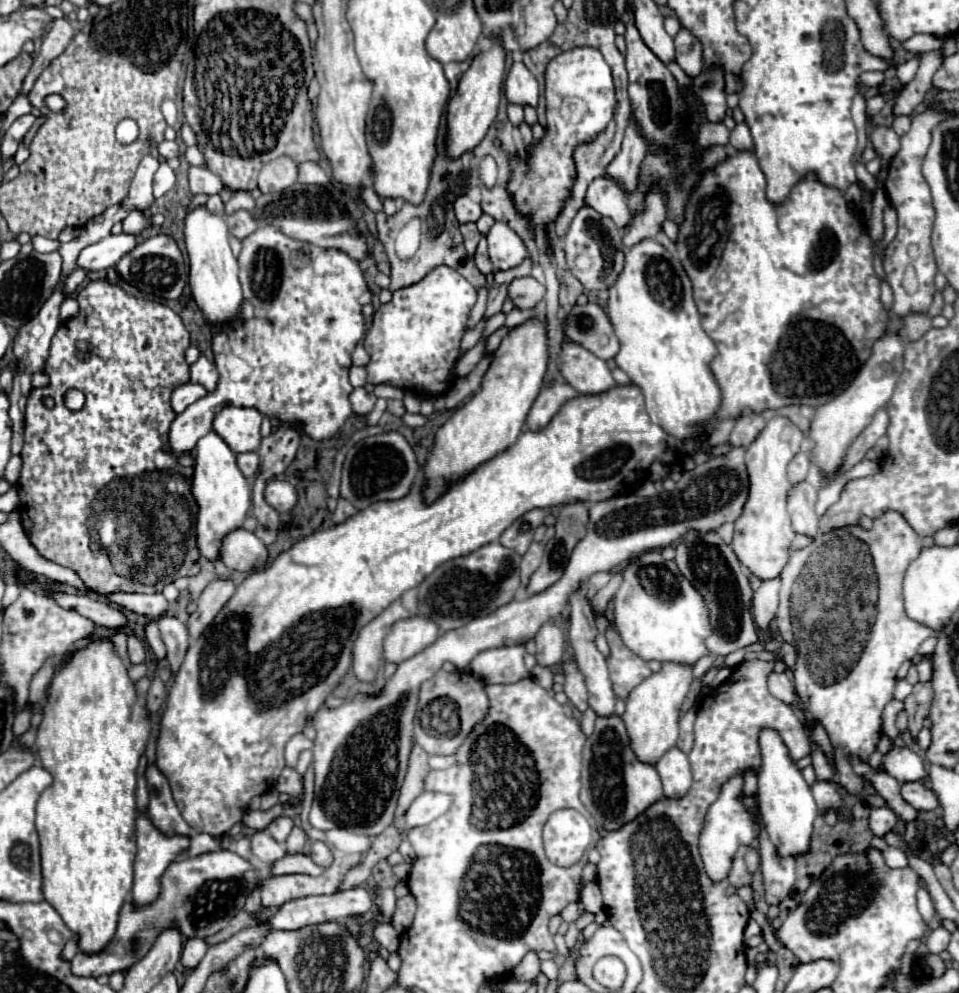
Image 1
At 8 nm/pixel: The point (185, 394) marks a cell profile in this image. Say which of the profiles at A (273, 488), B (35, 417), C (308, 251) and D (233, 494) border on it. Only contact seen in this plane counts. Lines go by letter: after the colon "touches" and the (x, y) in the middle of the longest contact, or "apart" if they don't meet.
A: apart
B: touches (171, 394)
C: touches (192, 403)
D: apart

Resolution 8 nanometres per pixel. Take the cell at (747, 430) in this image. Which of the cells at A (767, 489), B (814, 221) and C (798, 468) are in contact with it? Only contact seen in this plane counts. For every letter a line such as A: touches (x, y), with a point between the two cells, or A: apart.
A: touches (758, 435)
B: touches (746, 413)
C: apart

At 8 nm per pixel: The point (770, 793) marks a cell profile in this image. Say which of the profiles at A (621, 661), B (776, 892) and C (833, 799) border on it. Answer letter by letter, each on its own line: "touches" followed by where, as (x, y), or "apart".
A: apart
B: touches (773, 843)
C: touches (813, 797)

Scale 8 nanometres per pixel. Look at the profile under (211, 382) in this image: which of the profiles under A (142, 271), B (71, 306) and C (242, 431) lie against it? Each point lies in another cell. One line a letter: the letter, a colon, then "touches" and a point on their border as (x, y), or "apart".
A: apart
B: apart
C: apart

